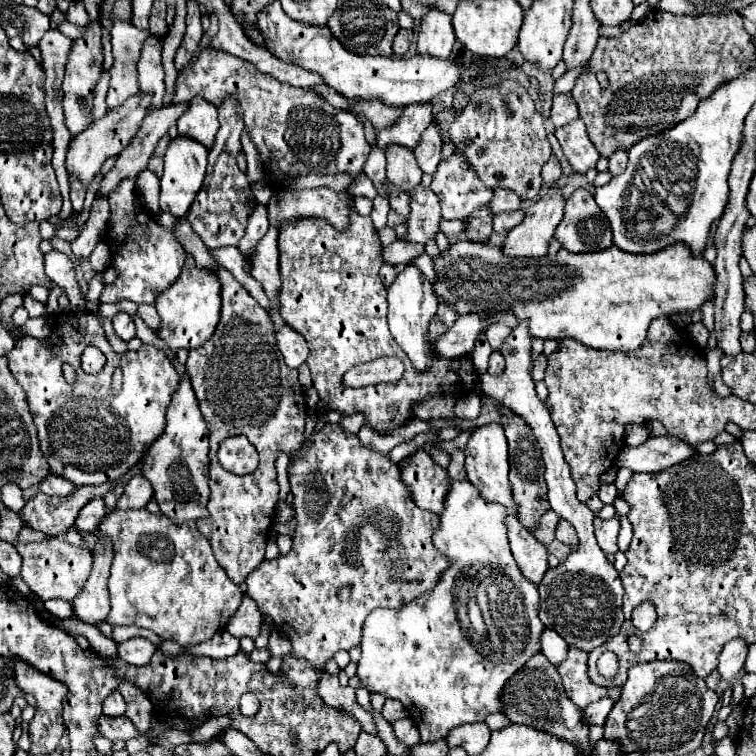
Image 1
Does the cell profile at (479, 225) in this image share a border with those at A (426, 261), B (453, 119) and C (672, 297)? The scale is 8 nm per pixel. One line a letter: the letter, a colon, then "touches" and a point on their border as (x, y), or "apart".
A: apart
B: apart
C: touches (477, 241)

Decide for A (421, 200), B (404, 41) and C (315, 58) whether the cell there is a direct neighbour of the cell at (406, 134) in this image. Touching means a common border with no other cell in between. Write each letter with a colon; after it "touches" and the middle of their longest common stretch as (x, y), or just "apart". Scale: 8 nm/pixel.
A: apart
B: apart
C: touches (418, 102)

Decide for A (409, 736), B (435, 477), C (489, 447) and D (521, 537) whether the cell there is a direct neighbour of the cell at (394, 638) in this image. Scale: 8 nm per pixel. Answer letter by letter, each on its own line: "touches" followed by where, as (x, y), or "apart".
A: touches (416, 728)
B: touches (444, 497)
C: touches (485, 498)
D: touches (512, 553)

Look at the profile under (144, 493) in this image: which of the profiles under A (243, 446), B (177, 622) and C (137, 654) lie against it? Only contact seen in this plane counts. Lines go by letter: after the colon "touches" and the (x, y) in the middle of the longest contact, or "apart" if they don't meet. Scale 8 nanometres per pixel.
A: apart
B: touches (130, 509)
C: apart

